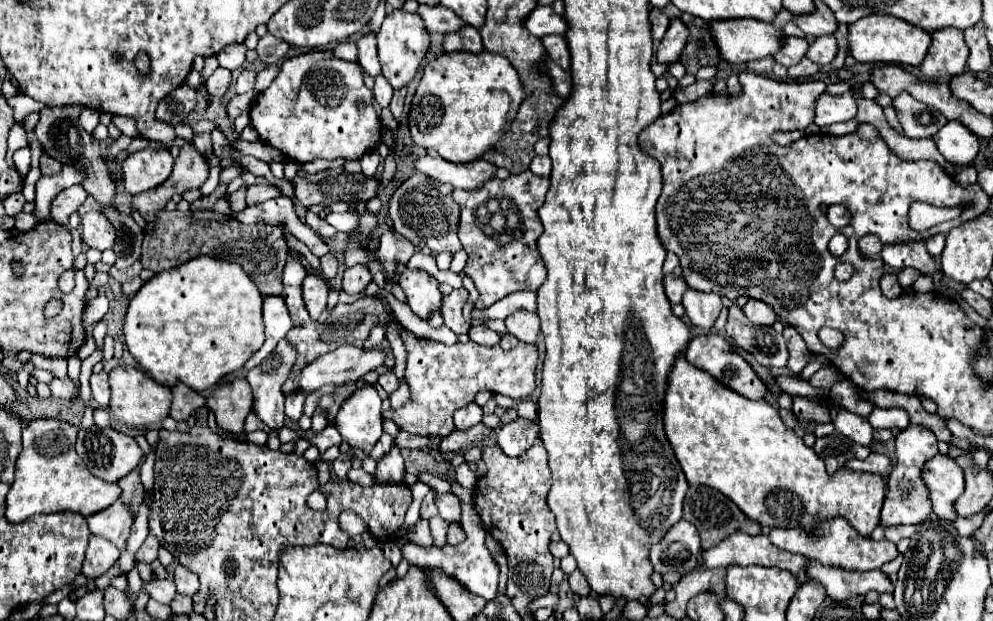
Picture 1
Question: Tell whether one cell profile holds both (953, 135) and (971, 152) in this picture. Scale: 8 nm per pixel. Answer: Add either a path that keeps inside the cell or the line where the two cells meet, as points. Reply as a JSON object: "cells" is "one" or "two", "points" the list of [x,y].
{"cells":"one","points":[[963,143]]}

